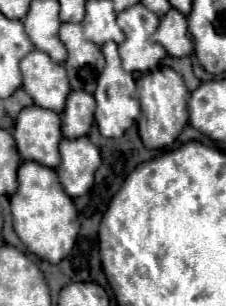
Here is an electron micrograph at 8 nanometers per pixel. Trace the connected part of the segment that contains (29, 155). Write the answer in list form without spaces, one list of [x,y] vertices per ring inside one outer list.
[[[40,106],[24,108],[16,118],[16,148],[22,160],[34,160],[48,168],[60,164],[58,144],[62,140],[60,116]]]

